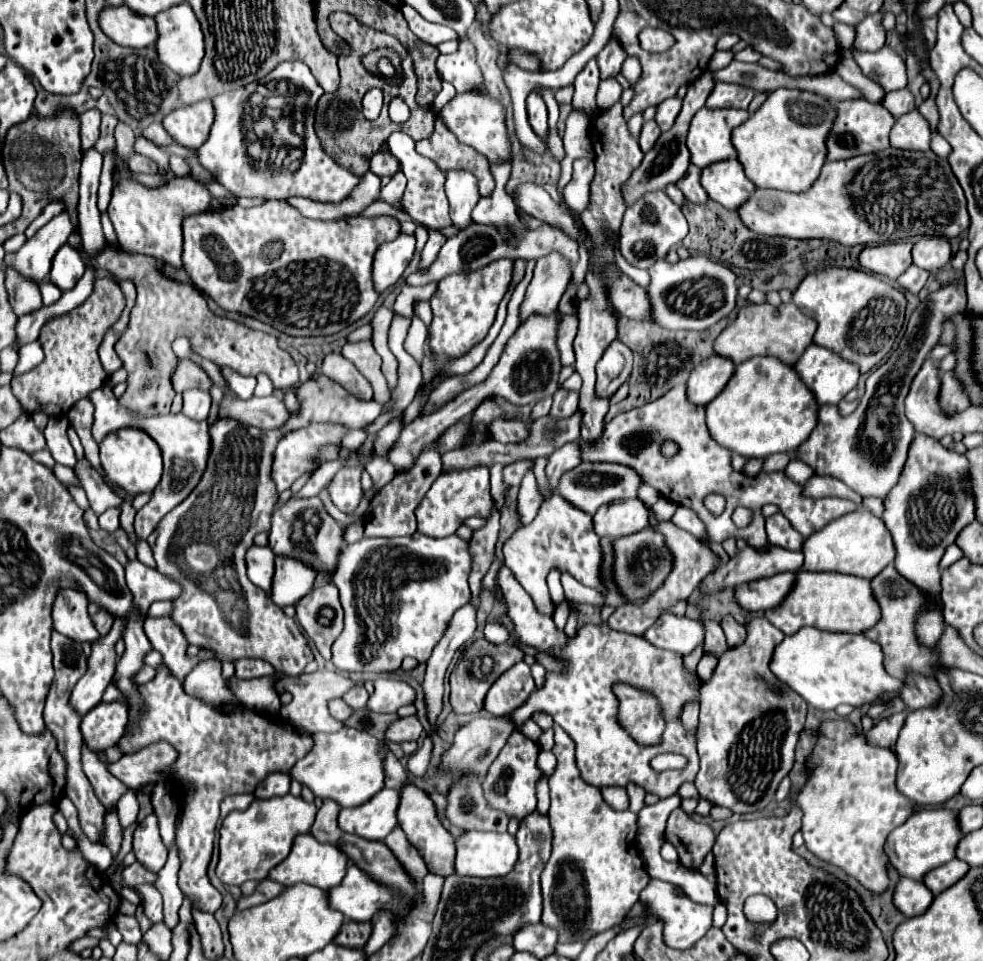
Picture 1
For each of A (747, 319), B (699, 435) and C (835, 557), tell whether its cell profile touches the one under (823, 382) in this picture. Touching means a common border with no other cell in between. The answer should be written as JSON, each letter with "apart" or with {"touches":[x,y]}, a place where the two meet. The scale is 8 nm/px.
{"A":{"touches":[800,354]},"B":"apart","C":"apart"}

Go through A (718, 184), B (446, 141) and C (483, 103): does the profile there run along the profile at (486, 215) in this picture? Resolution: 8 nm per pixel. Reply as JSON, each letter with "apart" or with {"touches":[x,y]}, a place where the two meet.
{"A":"apart","B":{"touches":[494,183]},"C":{"touches":[500,162]}}

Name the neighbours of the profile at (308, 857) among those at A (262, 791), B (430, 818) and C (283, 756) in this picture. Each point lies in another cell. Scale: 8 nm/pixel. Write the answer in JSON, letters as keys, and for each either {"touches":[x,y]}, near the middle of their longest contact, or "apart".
{"A":"apart","B":"apart","C":"apart"}

